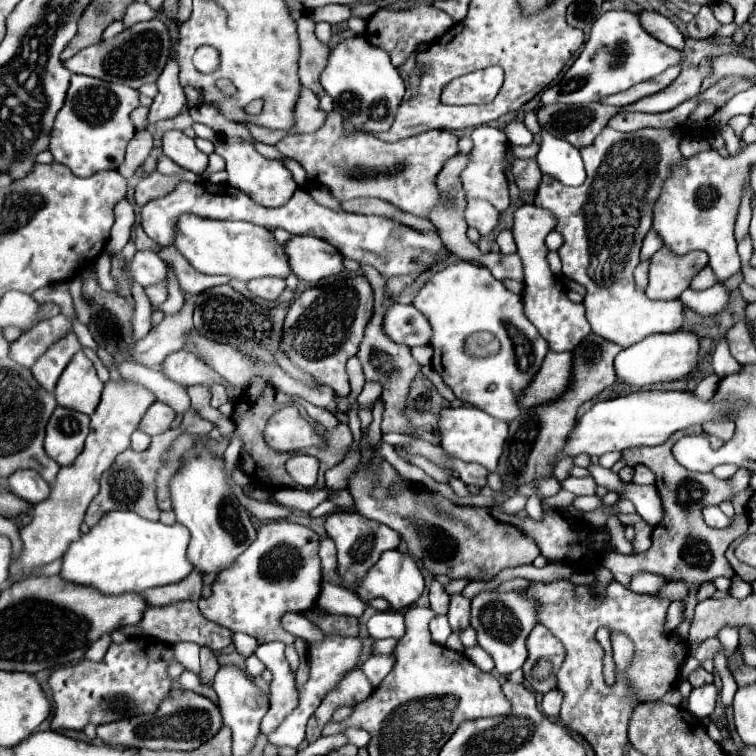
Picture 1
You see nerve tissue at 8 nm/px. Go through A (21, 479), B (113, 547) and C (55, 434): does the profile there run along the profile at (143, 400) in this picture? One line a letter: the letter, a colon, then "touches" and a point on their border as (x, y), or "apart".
A: touches (44, 499)
B: touches (72, 543)
C: touches (84, 443)

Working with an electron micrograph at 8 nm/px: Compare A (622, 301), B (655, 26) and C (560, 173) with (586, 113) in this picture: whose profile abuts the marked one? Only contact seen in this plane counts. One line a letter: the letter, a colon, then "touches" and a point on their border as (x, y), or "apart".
A: touches (595, 138)
B: apart
C: touches (560, 137)

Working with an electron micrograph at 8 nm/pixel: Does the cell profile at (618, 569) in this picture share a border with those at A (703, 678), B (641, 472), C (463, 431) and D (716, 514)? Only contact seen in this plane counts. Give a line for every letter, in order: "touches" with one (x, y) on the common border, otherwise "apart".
A: apart
B: touches (649, 469)
C: apart
D: touches (705, 520)

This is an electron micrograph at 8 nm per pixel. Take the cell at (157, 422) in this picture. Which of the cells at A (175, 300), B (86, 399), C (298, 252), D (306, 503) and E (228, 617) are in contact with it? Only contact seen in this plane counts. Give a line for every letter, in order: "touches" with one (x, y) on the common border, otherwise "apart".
A: apart
B: apart
C: apart
D: apart
E: apart

